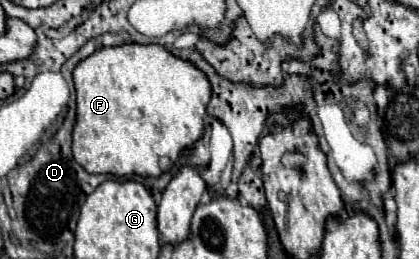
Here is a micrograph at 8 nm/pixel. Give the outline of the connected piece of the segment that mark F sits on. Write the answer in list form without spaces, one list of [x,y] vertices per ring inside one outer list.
[[[121,45],[101,47],[83,59],[75,71],[77,89],[77,123],[73,129],[73,157],[87,173],[103,173],[115,177],[141,175],[159,177],[179,159],[189,145],[197,143],[205,133],[205,109],[211,95],[211,83],[189,61],[183,61],[159,45]]]

